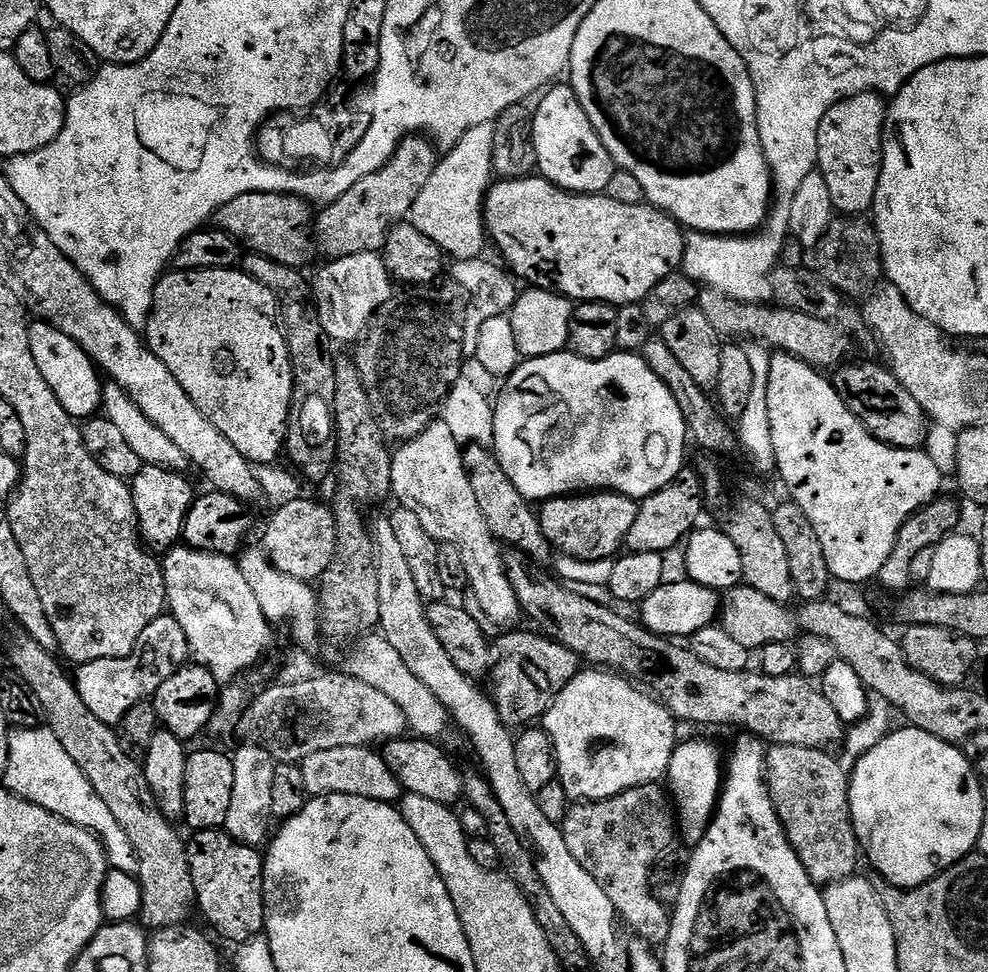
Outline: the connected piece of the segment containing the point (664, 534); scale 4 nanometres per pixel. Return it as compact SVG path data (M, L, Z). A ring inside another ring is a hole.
M691 466L681 468L671 484L667 484L665 488L654 494L643 497L639 505L638 518L634 518L634 526L630 526L628 531L627 551L668 554L676 543L679 545L687 541L693 529L701 523L700 515L706 512L704 483L699 471L695 467L692 469Z

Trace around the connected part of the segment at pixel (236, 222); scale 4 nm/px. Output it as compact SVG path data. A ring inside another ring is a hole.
M251 192L250 194L238 194L226 206L217 210L214 217L214 226L220 232L230 234L239 242L241 249L257 256L265 256L274 262L282 262L282 266L290 266L301 270L307 269L307 264L311 262L312 255L317 255L318 249L314 239L314 208L307 200L301 196L291 196L285 192Z

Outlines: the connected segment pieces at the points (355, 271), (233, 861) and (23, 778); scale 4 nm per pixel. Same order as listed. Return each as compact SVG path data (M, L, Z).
M367 252L350 254L341 260L328 260L325 268L314 276L314 299L322 330L329 341L351 345L363 336L370 318L392 296L394 281L388 275L383 255Z
M211 828L201 832L193 831L188 845L190 874L196 891L196 908L208 919L208 924L232 946L245 944L250 938L264 932L264 856L260 848L238 842L223 828Z
M46 726L18 728L9 735L8 741L10 762L6 766L3 787L26 802L34 802L42 806L42 810L50 810L50 814L92 832L104 845L104 851L108 853L108 863L115 871L135 873L140 863L134 846L130 846L130 838L126 838L126 830L118 826L118 818L114 818L106 802L98 798L94 786L90 786L78 762L74 762L74 758L66 754L56 735Z

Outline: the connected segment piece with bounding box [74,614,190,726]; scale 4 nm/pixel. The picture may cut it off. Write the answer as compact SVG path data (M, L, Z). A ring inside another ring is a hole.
M161 614L142 630L142 638L134 646L130 655L122 658L102 658L86 662L75 669L74 679L82 702L90 709L90 714L98 722L118 726L126 718L130 706L138 706L144 700L155 697L158 686L166 682L178 669L189 663L190 653L186 642L186 633L171 614Z

